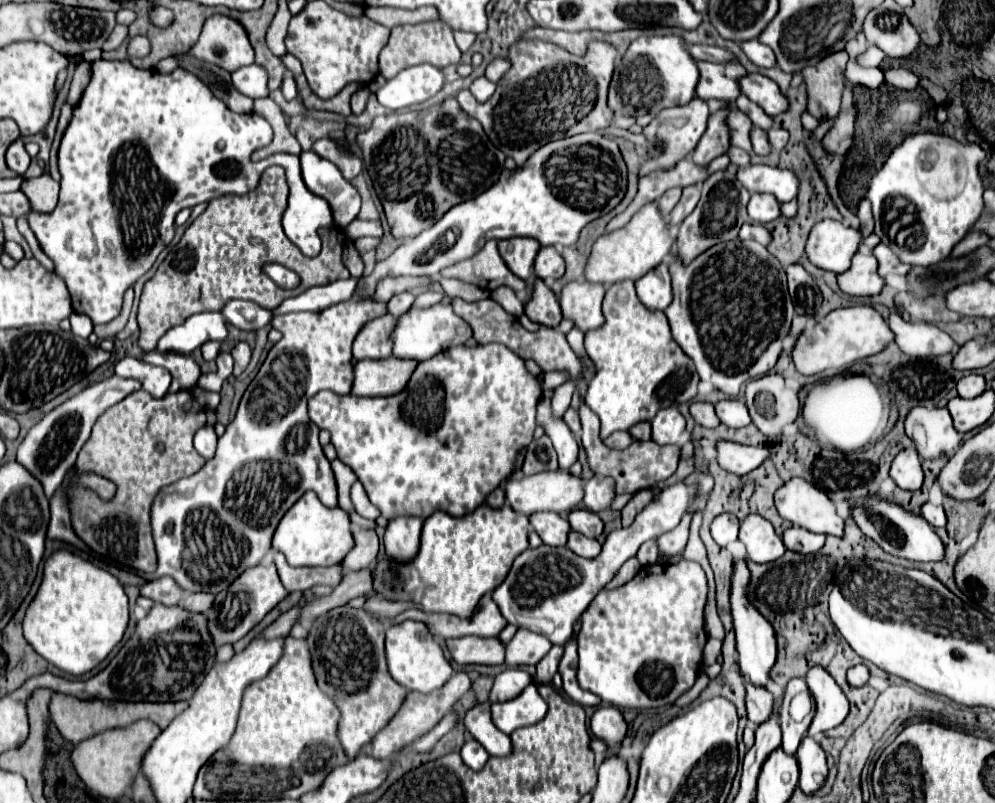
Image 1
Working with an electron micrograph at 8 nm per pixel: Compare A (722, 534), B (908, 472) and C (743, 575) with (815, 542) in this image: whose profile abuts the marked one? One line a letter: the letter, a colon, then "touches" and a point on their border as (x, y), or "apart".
A: apart
B: apart
C: apart

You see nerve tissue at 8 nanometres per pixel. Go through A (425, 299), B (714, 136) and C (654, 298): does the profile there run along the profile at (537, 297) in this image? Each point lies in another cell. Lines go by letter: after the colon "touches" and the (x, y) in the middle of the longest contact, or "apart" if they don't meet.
A: apart
B: apart
C: apart

